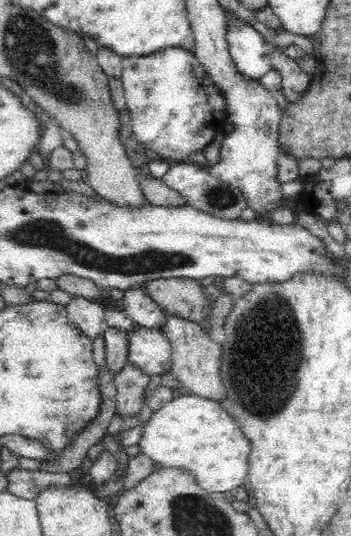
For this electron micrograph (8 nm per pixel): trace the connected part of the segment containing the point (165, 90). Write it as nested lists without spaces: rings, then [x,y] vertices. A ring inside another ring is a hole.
[[[169,47],[147,54],[147,56],[125,56],[121,60],[121,76],[124,95],[132,118],[134,137],[144,150],[159,154],[162,161],[188,162],[192,152],[204,152],[220,126],[226,121],[225,99],[218,94],[217,87],[210,82],[205,68],[189,51]]]

